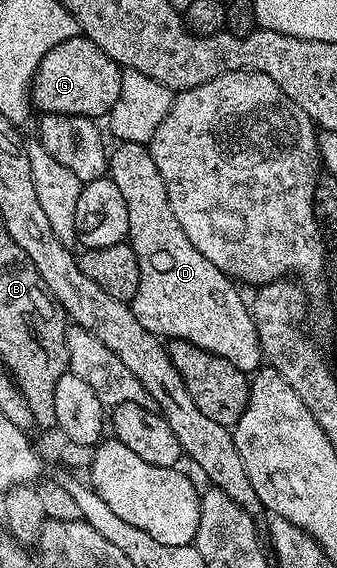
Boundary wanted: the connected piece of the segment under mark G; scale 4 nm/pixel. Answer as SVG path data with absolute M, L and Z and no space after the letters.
M76 37L55 45L38 65L34 73L29 97L38 112L47 115L108 116L121 88L122 68L99 45L90 39Z

